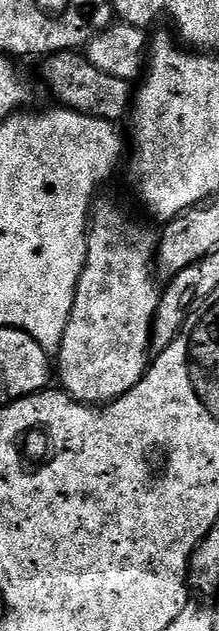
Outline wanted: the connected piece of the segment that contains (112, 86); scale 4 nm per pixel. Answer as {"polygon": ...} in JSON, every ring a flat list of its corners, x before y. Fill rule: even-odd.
{"polygon":[[75,51,50,54,42,62,43,81,47,89,56,97,60,106,84,113,86,117,97,117,100,121,119,123,126,118,133,108,133,85,117,75,105,75,87,61,86,56]]}

